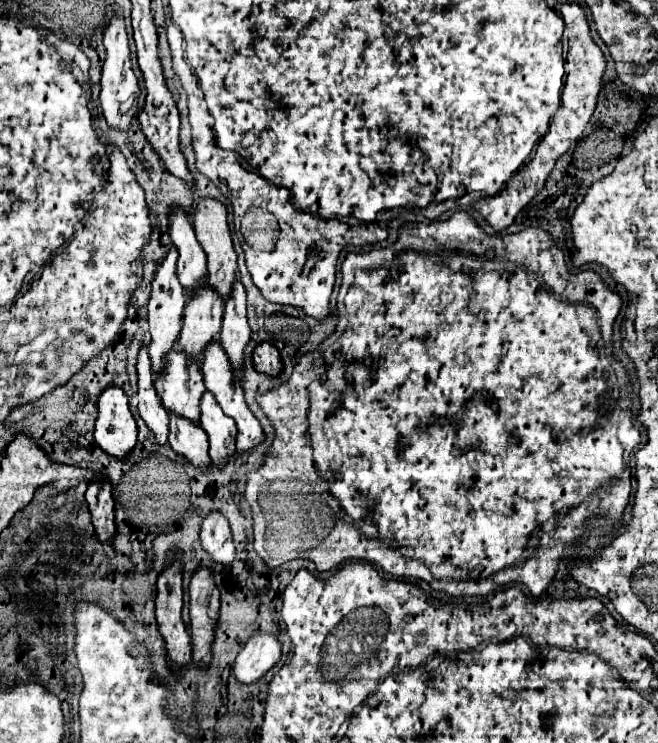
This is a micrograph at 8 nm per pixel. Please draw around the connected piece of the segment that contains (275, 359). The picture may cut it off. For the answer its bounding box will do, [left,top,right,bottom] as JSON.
[252,343,282,375]

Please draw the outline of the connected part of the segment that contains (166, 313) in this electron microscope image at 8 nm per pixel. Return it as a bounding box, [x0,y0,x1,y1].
[148,245,186,373]

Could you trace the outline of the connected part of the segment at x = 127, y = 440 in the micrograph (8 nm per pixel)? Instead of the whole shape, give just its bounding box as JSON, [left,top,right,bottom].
[96,385,136,459]

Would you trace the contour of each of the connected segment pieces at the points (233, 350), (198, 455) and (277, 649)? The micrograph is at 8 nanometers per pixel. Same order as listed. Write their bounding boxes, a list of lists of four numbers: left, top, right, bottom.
[[220,279,250,379],[168,411,210,467],[234,631,282,683]]

